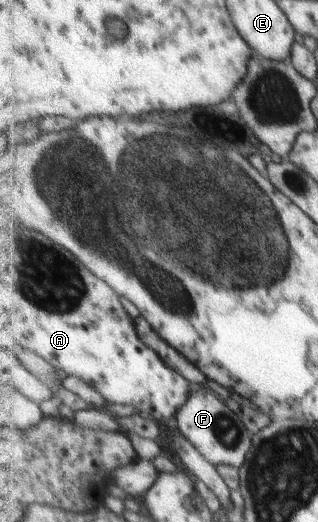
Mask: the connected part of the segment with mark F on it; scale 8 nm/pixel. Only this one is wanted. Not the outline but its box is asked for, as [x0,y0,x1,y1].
[175,384,253,468]

